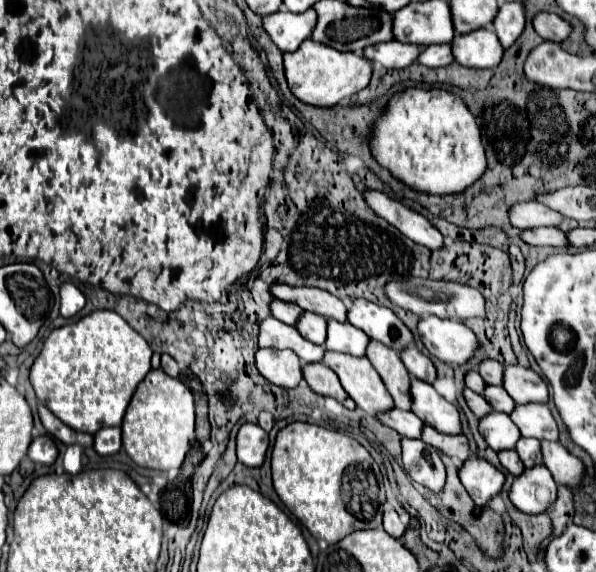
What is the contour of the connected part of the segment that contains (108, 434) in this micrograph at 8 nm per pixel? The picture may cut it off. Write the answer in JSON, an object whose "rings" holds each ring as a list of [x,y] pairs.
{"rings":[[[102,428],[94,434],[94,450],[100,456],[110,456],[120,450],[120,428]]]}

